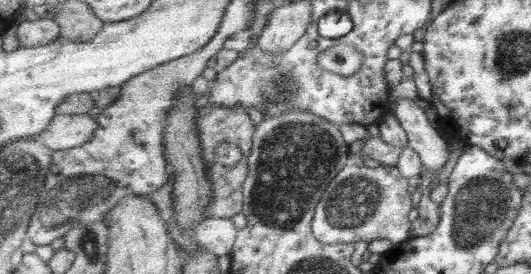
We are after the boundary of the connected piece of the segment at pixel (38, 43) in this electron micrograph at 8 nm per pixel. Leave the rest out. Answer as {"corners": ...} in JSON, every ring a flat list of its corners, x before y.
{"corners":[[45,16,42,20,21,22,18,25,20,47,42,47,62,39,62,26,58,20]]}

